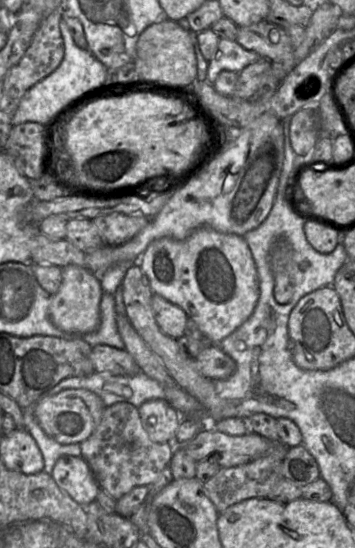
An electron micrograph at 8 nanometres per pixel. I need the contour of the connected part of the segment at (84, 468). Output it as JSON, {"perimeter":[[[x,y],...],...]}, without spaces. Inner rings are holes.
{"perimeter":[[[62,456],[52,470],[52,478],[75,502],[96,501],[99,484],[88,463],[82,457]]]}

